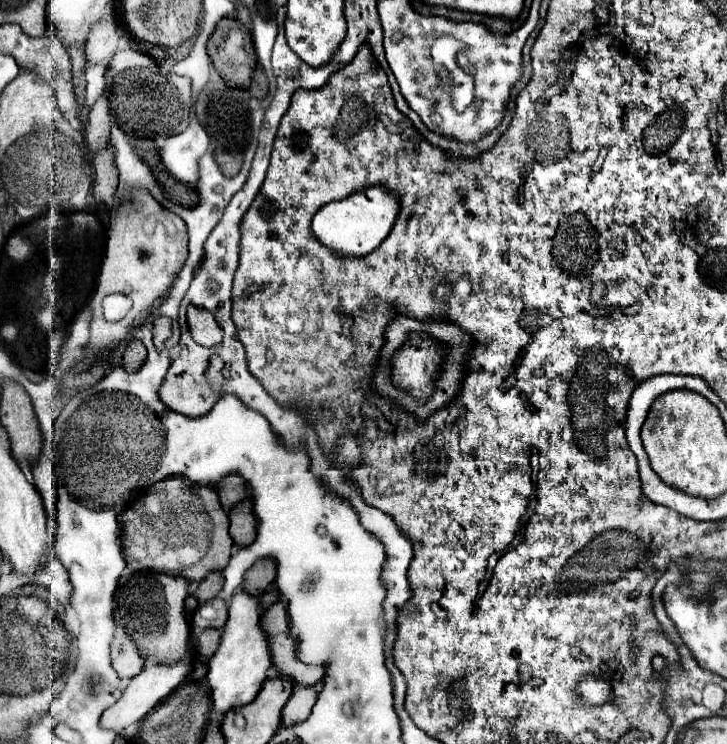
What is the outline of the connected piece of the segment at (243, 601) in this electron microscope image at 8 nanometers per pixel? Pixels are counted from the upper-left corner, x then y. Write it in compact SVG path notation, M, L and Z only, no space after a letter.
M236 591L228 609L228 621L222 631L220 647L208 661L206 681L210 687L212 699L212 717L224 717L228 711L248 705L258 695L262 681L266 679L266 671L270 669L270 653L268 641L264 631L260 629L260 613L258 613L258 599Z

